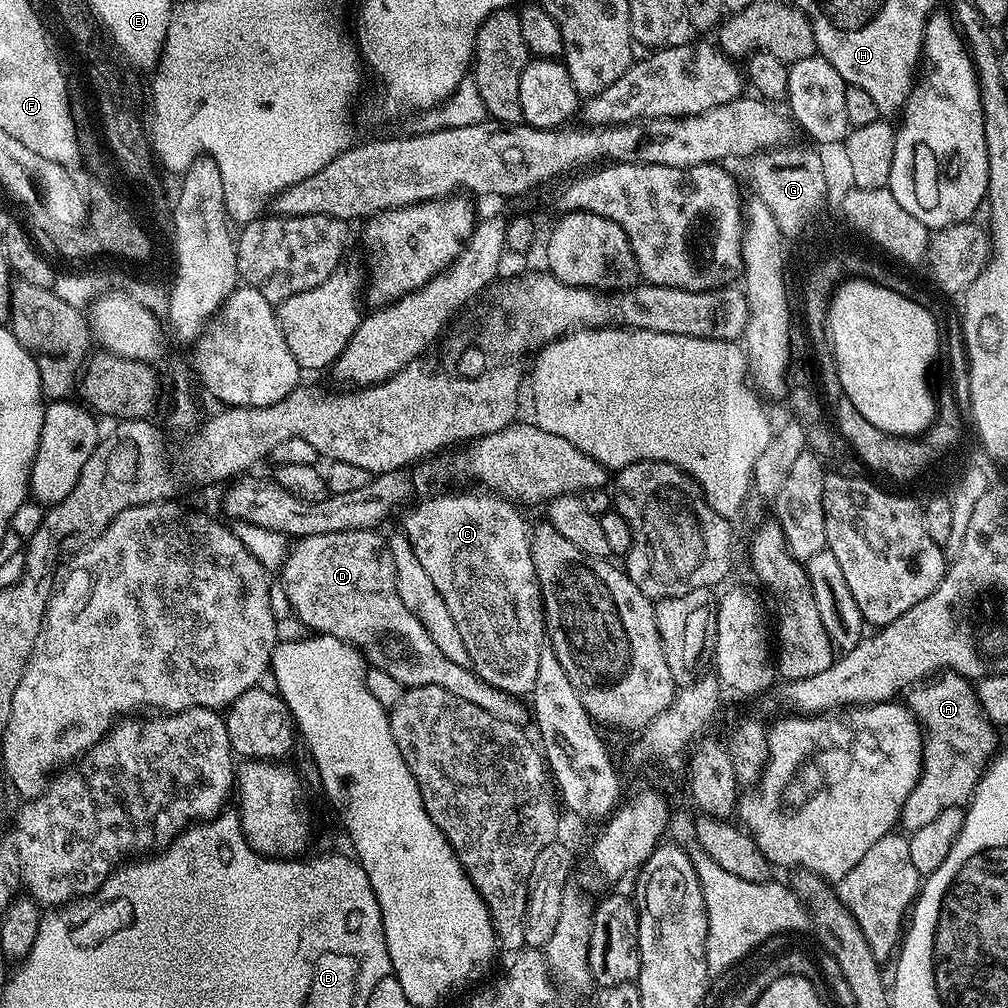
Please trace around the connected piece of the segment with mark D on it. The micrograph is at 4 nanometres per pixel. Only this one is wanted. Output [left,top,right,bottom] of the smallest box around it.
[278,528,530,725]

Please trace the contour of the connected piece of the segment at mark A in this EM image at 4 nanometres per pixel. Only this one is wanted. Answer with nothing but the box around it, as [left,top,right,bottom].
[899,671,998,830]

